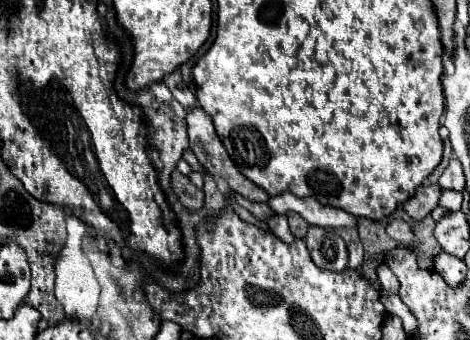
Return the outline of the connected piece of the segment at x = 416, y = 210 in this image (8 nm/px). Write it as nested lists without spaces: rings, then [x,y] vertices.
[[[423,183],[415,197],[407,199],[403,203],[403,209],[407,211],[407,215],[415,221],[427,217],[431,213],[431,209],[437,207],[437,201],[439,201],[439,195],[441,195],[441,187],[439,185],[433,185],[433,183]]]

